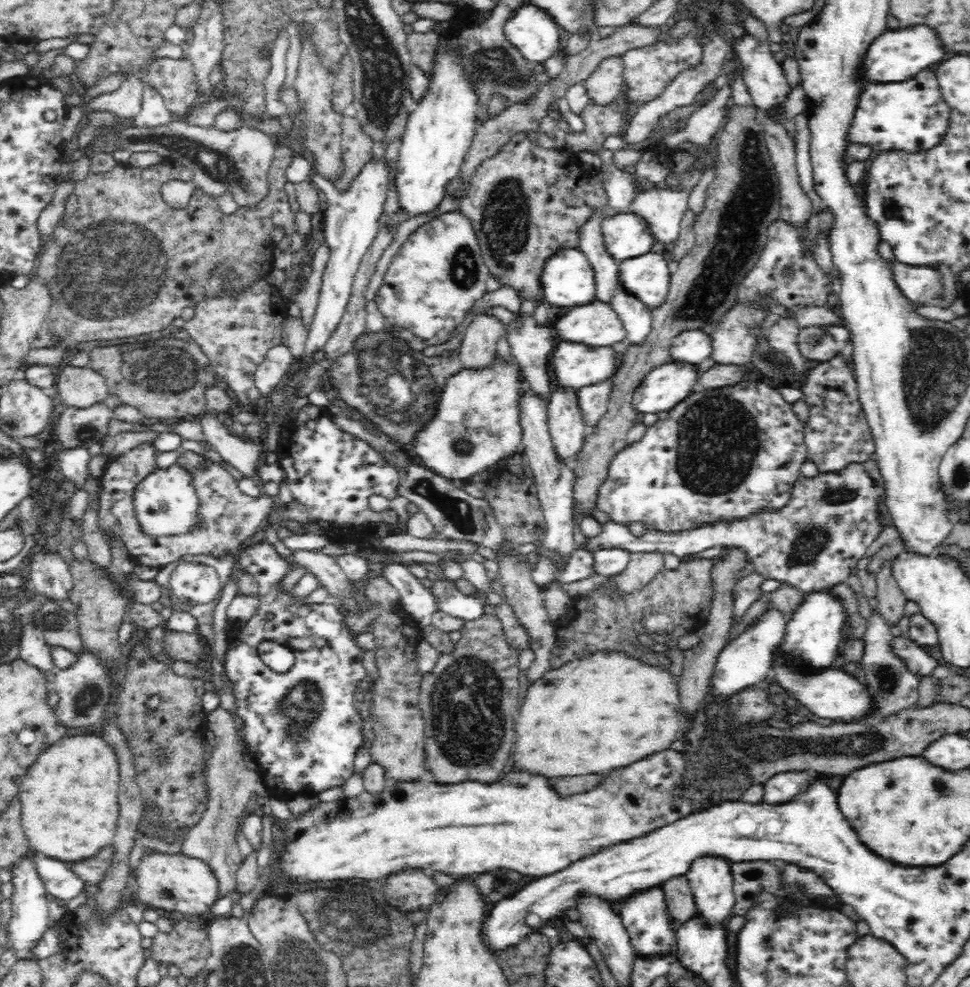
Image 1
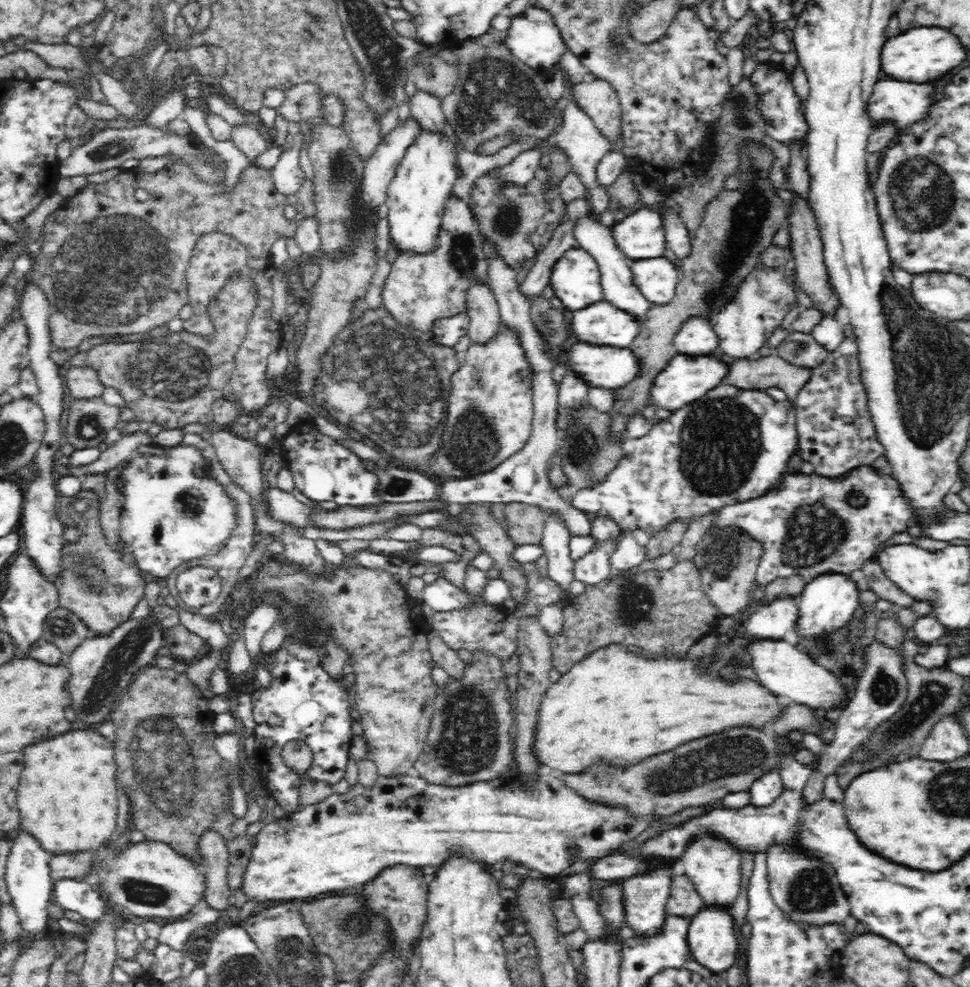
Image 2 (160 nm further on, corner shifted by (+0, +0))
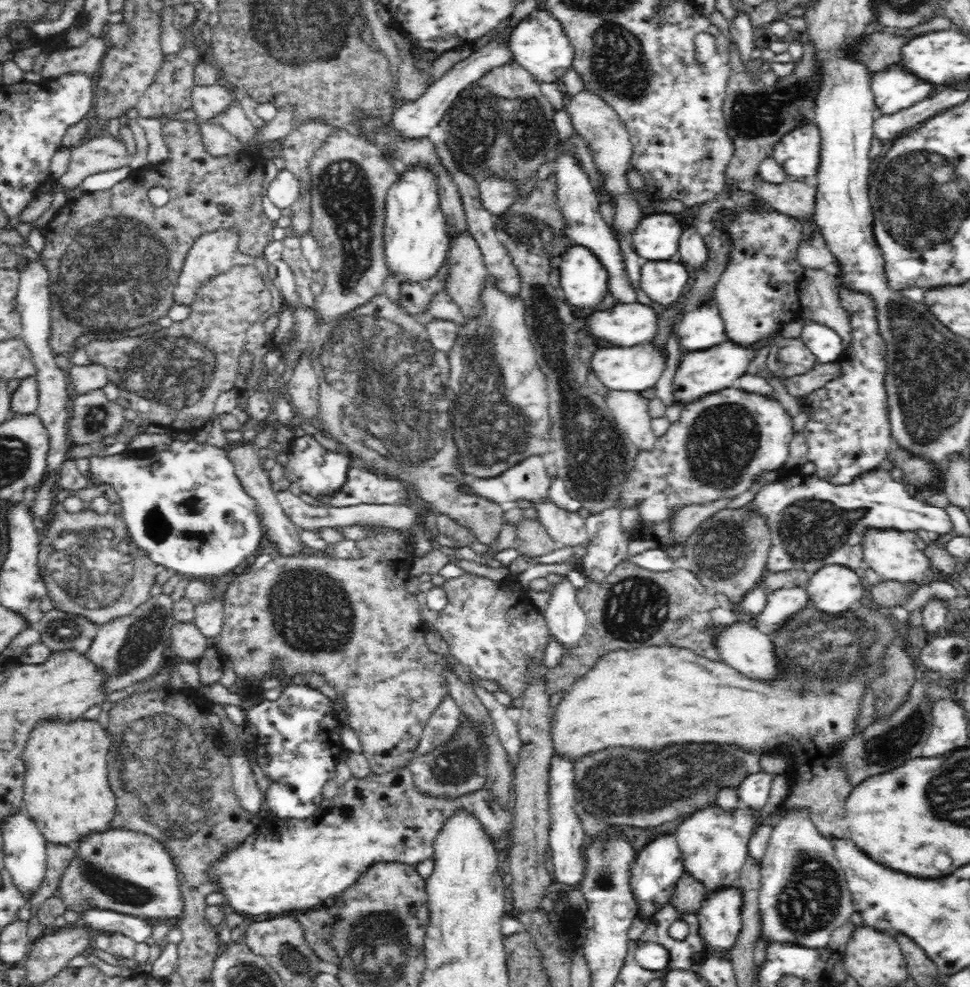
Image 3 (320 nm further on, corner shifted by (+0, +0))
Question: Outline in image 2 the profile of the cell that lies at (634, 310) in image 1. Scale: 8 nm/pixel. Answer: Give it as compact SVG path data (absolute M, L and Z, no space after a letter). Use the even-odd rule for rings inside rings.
M588 219L581 220L575 228L576 238L579 240L580 248L589 252L598 263L601 272L601 287L603 290L603 300L613 304L618 310L626 312L636 324L642 326L649 319L649 310L654 304L647 302L644 295L634 286L630 279L629 261L615 247L614 239L610 236L609 227L592 223Z

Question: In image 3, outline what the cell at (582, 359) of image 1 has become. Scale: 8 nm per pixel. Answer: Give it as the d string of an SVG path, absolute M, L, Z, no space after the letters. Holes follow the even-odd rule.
M648 344L636 347L612 347L596 348L596 352L590 358L590 368L592 374L598 378L598 382L603 384L610 391L642 391L656 385L660 375L665 370L663 356L655 352L654 348Z

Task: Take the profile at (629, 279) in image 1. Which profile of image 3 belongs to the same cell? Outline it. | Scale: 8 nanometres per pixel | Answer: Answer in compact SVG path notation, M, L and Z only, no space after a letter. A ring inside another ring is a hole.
M678 259L649 260L641 268L640 288L653 302L670 305L685 292L689 277Z

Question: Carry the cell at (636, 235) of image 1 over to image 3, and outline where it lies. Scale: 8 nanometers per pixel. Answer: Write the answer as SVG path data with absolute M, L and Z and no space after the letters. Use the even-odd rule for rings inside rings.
M651 213L638 218L630 228L628 238L640 258L672 260L678 252L678 236L682 232L679 221L668 213Z

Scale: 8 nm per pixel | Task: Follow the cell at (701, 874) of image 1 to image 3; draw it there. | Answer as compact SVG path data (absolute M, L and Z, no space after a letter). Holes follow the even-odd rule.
M712 806L691 814L676 832L685 873L702 884L708 894L736 888L740 872L746 863L748 846L753 833L753 813L747 808L731 814Z

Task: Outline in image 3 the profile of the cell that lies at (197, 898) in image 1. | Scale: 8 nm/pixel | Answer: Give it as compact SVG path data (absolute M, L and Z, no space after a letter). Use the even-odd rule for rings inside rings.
M112 828L102 836L82 840L76 847L77 857L70 864L62 878L61 898L67 909L78 910L78 904L93 904L98 908L109 908L141 918L164 918L177 921L184 912L185 892L181 874L174 865L173 857L166 852L163 843L145 833L130 832Z

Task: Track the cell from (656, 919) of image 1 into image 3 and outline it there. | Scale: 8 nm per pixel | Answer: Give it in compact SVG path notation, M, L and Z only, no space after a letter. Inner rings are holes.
M662 836L648 844L631 865L629 885L634 897L636 916L648 923L668 904L676 883L684 873L682 853L674 836Z

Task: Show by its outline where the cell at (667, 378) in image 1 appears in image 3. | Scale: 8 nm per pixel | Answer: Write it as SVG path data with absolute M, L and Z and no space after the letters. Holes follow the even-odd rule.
M727 342L706 351L696 351L692 352L692 354L686 354L684 358L679 360L678 368L676 368L676 373L672 380L672 396L674 397L674 404L690 404L696 402L696 400L700 400L700 398L703 398L708 394L733 387L735 379L746 374L749 364L751 364L755 357L754 351L756 348L758 348L758 345L755 348L748 349L736 348L734 344Z

